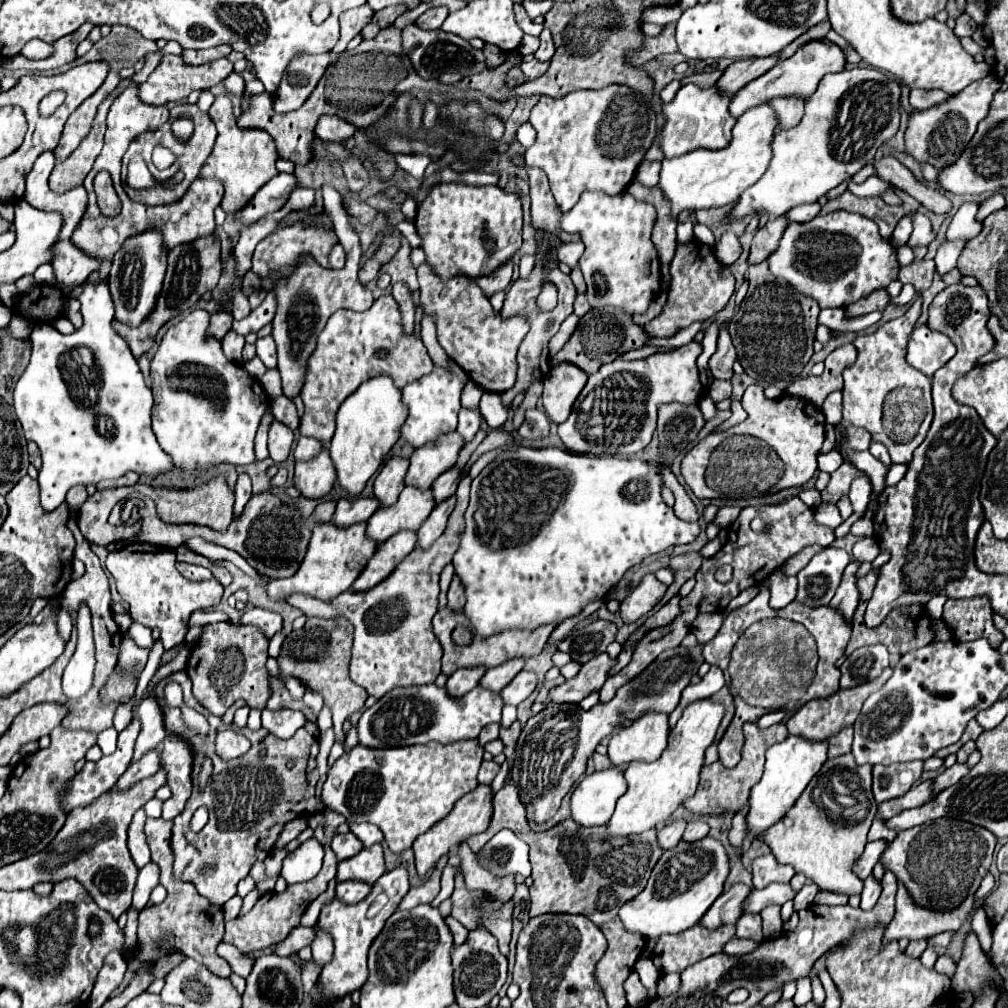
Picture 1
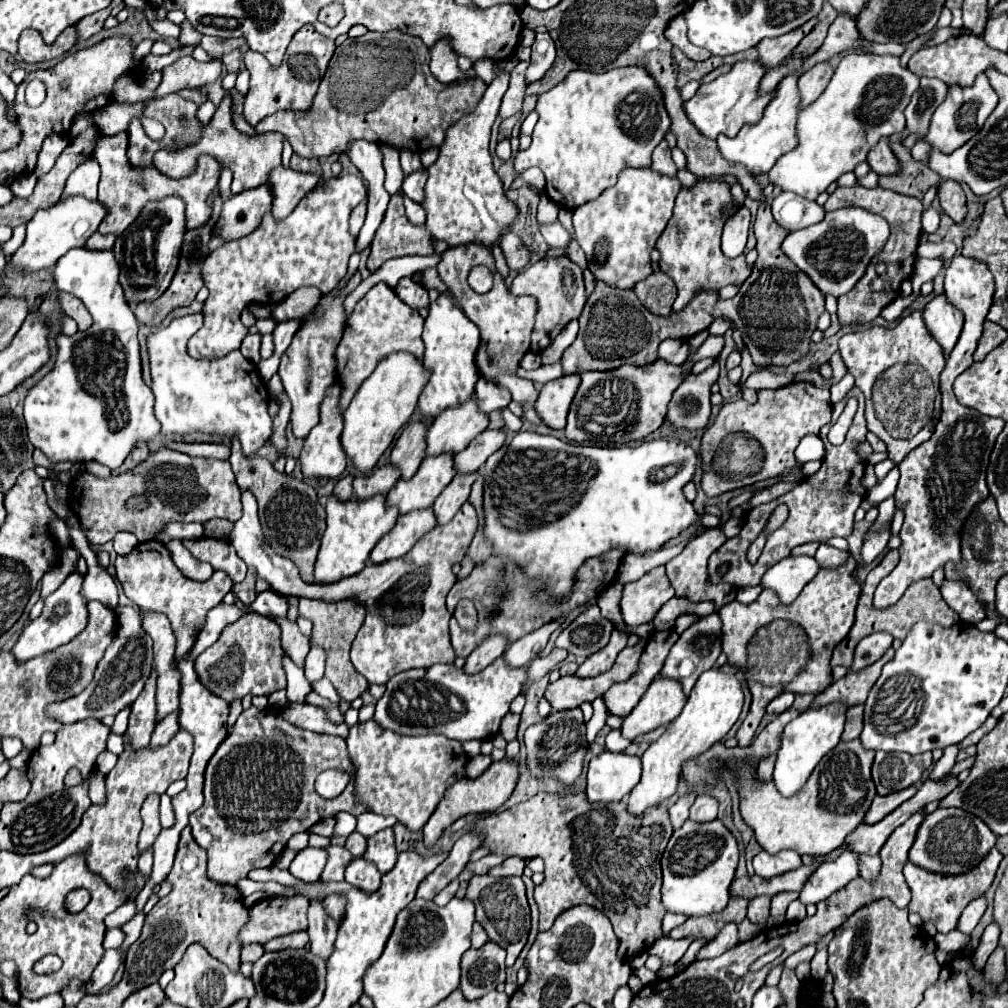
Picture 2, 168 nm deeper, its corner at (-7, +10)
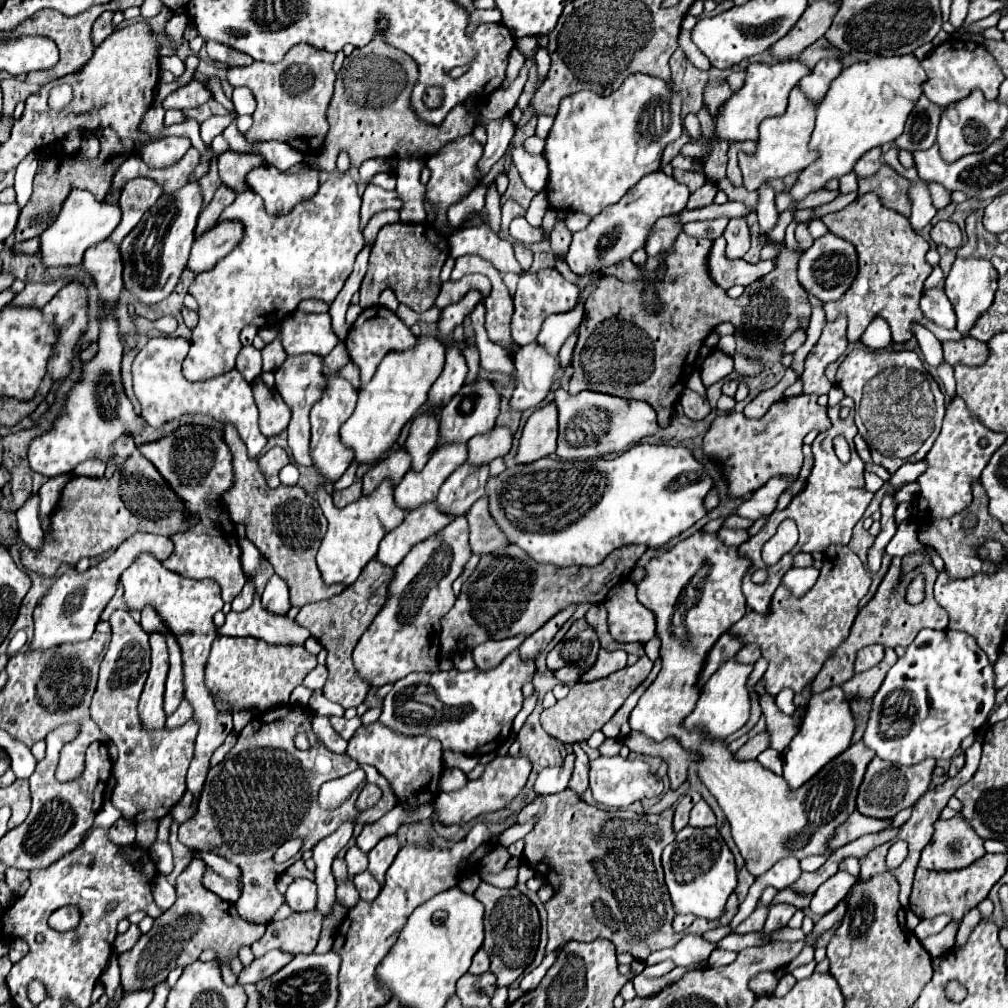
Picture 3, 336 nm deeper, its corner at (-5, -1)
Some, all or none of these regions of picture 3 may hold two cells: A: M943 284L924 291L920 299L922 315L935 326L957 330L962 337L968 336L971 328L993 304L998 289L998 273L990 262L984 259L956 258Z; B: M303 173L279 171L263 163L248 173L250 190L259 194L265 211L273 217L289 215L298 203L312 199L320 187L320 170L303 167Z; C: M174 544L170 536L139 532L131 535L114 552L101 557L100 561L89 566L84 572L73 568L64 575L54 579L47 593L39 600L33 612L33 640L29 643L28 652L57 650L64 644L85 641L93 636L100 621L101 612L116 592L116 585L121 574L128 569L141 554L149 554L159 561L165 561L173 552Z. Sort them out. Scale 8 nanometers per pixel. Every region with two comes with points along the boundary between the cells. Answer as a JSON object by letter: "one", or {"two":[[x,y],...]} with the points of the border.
{"A":{"two":[[942,284],[944,294],[955,314],[956,329]]},"B":"one","C":"one"}

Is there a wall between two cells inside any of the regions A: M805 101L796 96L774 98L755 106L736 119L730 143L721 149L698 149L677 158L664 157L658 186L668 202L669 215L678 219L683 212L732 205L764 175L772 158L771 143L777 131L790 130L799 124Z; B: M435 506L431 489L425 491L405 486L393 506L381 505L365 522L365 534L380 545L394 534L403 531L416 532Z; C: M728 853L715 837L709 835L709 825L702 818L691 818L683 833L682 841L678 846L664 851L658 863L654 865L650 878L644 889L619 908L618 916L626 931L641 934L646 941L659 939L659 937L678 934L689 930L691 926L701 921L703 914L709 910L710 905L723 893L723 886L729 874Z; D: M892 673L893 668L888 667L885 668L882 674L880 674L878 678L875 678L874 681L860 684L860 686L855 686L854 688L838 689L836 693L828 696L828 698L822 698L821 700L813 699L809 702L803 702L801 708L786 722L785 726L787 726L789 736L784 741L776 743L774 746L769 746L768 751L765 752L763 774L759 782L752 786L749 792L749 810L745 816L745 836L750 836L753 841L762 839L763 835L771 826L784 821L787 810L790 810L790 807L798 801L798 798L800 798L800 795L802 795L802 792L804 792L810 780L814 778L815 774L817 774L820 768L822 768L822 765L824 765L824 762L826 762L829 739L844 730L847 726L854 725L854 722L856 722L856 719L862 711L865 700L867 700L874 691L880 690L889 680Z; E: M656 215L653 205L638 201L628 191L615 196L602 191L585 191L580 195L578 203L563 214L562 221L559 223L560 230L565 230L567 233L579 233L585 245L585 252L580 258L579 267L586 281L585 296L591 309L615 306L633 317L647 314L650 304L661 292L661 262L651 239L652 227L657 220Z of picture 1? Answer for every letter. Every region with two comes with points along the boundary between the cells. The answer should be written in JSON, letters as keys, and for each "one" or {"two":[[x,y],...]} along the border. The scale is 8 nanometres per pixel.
{"A":{"two":[[768,103],[776,115],[777,123],[775,127],[777,130]]},"B":"one","C":{"two":[[709,835],[696,841],[682,841]]},"D":{"two":[[789,735],[800,735],[811,741],[827,741]]},"E":"one"}

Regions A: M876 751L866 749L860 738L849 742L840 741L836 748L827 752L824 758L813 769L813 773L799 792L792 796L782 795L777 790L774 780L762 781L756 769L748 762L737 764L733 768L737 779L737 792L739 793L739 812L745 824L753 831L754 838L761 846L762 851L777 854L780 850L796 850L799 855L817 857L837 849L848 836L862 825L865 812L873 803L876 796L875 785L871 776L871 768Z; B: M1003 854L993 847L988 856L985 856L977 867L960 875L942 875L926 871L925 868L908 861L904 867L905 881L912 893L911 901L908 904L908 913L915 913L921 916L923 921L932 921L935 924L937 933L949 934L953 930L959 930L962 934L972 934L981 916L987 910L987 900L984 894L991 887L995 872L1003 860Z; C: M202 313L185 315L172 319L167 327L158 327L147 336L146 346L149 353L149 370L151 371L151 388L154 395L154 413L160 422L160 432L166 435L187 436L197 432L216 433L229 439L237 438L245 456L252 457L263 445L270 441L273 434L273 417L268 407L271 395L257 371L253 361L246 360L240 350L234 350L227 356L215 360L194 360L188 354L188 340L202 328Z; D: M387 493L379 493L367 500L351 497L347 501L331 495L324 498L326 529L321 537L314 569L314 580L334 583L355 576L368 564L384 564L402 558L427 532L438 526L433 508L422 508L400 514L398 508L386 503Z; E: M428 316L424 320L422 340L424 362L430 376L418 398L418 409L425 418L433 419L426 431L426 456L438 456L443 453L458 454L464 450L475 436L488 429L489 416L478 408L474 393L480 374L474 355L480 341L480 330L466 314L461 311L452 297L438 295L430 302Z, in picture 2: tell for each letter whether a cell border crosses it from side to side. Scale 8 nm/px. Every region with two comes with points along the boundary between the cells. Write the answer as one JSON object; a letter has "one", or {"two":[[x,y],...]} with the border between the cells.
{"A":"one","B":{"two":[[983,896],[975,897],[962,910],[958,917],[956,928]]},"C":"one","D":{"two":[[400,514],[396,522],[370,550],[368,555],[369,561]]},"E":{"two":[[473,393],[464,401],[445,407],[433,419]]}}

